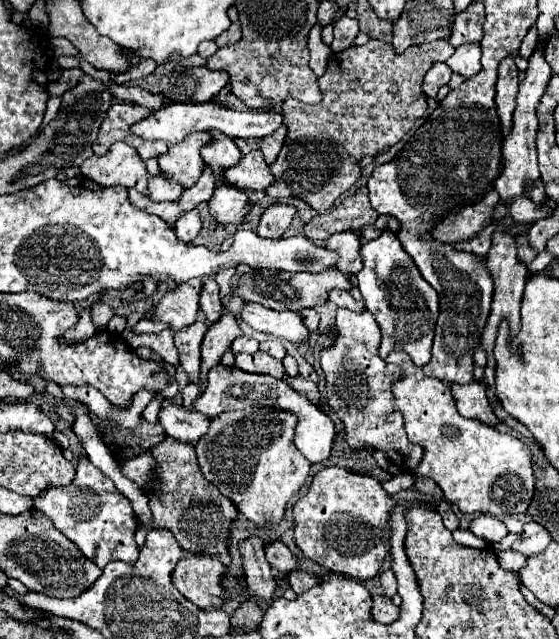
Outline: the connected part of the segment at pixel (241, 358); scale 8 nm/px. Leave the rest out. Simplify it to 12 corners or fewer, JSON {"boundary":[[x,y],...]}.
{"boundary":[[258,351],[238,353],[236,367],[246,373],[284,377],[282,361]]}

